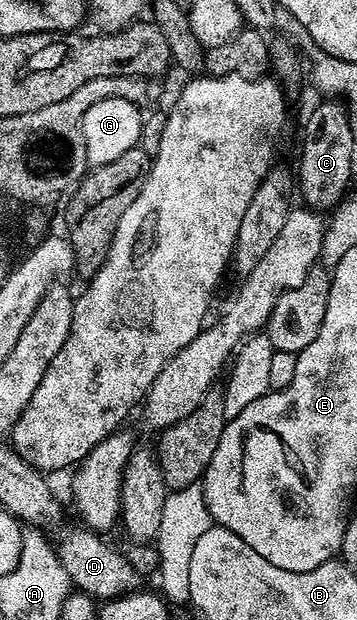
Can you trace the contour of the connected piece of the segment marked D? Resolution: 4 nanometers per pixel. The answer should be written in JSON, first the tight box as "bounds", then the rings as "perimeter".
{"bounds":[57,524,141,599],"perimeter":[[[82,524],[71,525],[59,533],[57,552],[62,566],[69,575],[72,586],[80,593],[88,593],[96,599],[115,598],[140,588],[141,574],[131,566],[130,560],[123,557],[107,541],[102,541],[96,530],[84,527]]]}

